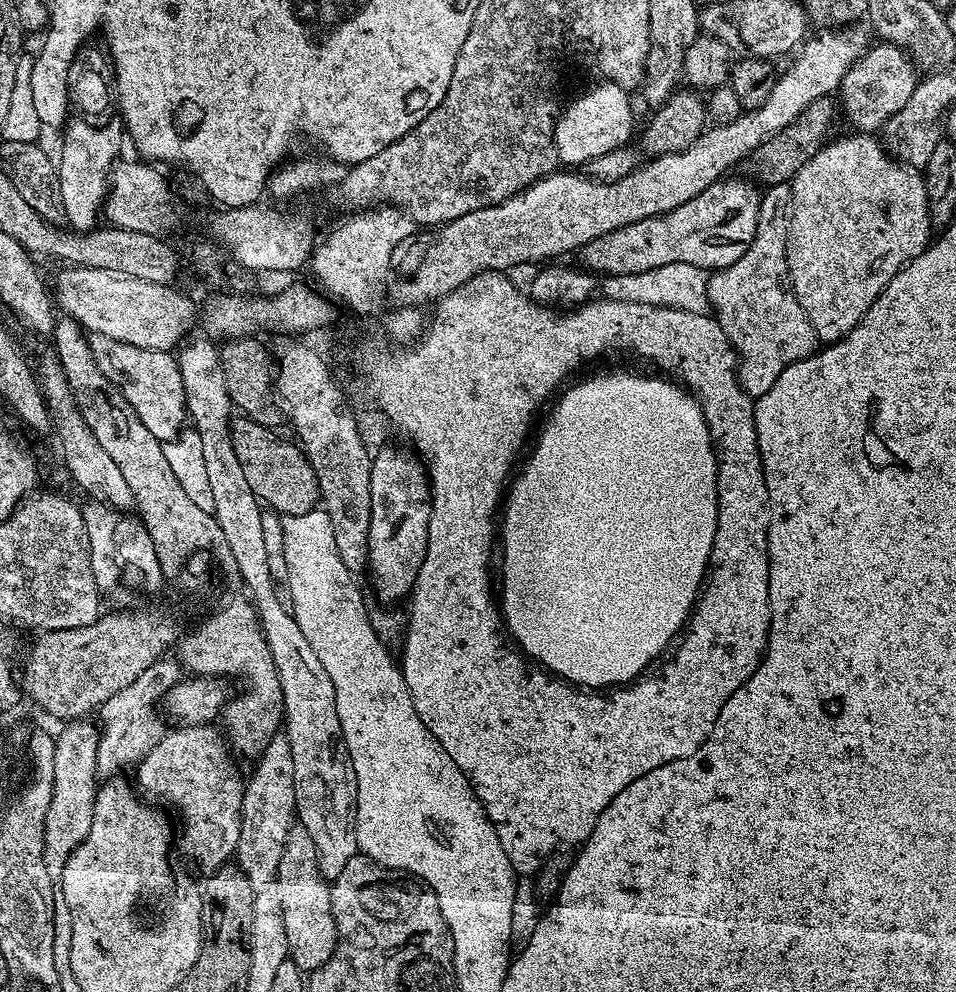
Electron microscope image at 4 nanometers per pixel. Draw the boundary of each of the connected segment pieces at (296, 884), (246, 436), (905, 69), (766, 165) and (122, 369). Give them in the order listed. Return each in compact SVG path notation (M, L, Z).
M286 843L278 863L274 891L282 905L289 959L295 962L302 972L310 974L332 957L337 944L332 885L318 870L317 851L311 843Z
M238 418L231 421L231 434L233 442L234 454L237 455L238 463L242 466L246 482L248 483L247 491L253 492L255 499L261 505L273 508L273 513L279 514L281 517L293 516L294 514L306 514L311 508L317 507L318 501L321 499L319 490L319 480L316 477L311 463L304 455L304 451L299 443L283 440L280 436L275 436L270 429L264 424L259 424L256 418Z
M876 42L856 60L854 66L844 75L838 89L838 104L842 116L853 124L860 134L879 133L880 127L902 106L906 106L910 94L914 94L918 83L918 69L911 56L897 44Z
M823 96L810 102L810 106L806 106L806 110L802 110L802 114L794 118L794 122L790 122L790 126L786 126L769 140L763 140L756 147L754 159L751 161L752 168L756 171L755 183L760 186L789 183L796 177L798 170L802 170L802 166L806 166L806 162L810 162L810 158L814 158L814 154L818 154L818 150L833 135L832 123L836 116L838 120L837 101L832 96Z
M97 334L89 339L88 345L102 374L119 386L126 402L134 406L138 418L142 418L142 426L146 426L146 430L161 442L175 440L182 431L180 423L186 420L182 374L177 357L171 351L142 350L142 346L127 345Z

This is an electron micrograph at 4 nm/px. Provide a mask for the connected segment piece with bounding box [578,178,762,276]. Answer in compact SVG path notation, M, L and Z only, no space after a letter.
M732 179L714 181L698 198L690 198L690 202L666 214L642 218L594 238L594 242L579 249L583 267L593 274L621 276L642 274L674 262L686 262L705 270L719 270L738 262L750 250L750 242L754 242L762 192L751 179Z

